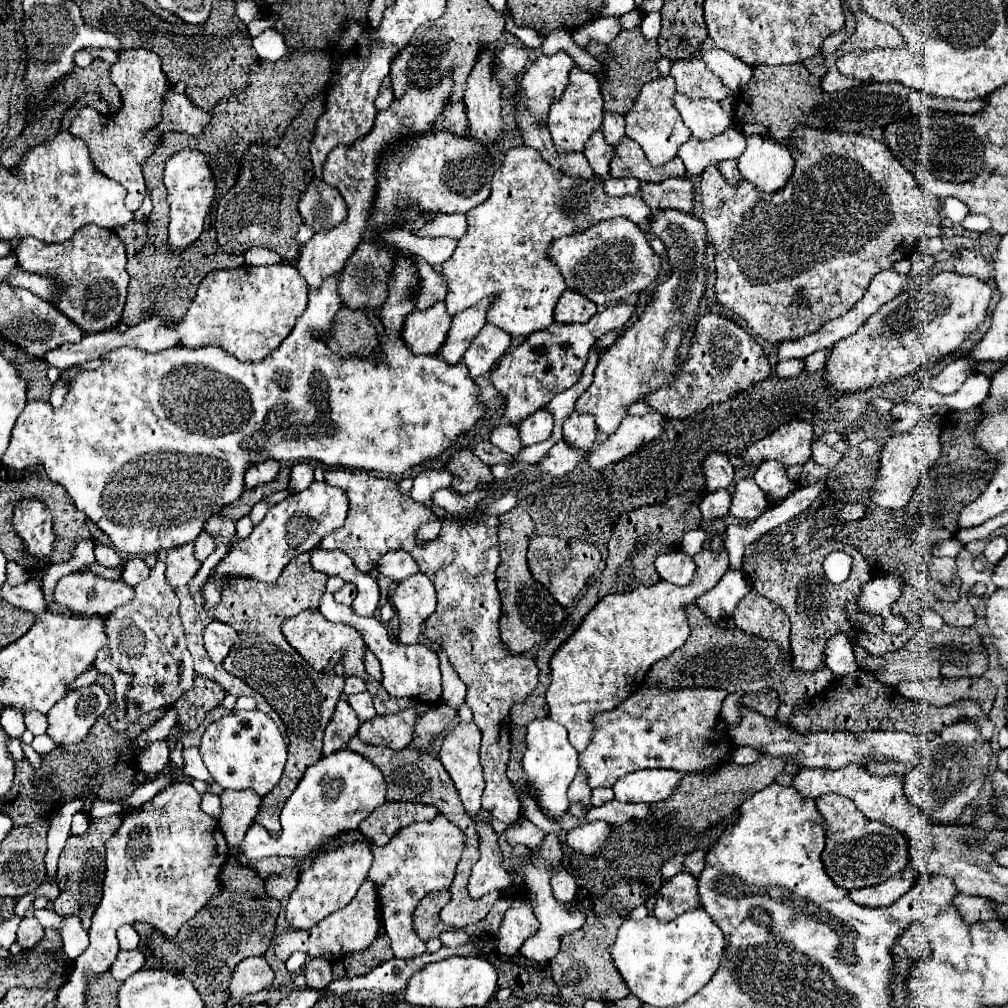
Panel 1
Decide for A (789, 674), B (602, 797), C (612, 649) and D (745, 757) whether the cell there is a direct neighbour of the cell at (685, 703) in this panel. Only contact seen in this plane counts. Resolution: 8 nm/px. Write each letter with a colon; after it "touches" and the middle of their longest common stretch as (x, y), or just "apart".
A: touches (687, 687)
B: touches (602, 786)
C: touches (606, 710)
D: touches (731, 752)

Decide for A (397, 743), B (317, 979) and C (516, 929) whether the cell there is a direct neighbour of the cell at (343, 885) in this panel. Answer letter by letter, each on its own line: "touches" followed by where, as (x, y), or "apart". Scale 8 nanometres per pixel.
A: apart
B: apart
C: apart

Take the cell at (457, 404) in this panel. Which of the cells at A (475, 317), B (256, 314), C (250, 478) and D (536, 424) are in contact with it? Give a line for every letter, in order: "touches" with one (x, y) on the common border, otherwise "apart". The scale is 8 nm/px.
A: touches (447, 360)
B: touches (217, 345)
C: touches (256, 463)
D: apart

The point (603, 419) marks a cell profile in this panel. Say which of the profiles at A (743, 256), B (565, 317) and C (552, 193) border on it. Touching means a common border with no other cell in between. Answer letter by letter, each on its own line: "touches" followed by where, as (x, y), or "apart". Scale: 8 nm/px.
A: touches (704, 231)
B: apart
C: touches (649, 220)

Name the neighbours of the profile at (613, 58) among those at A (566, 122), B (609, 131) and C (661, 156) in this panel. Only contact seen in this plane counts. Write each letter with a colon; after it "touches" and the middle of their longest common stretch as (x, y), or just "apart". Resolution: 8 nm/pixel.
A: touches (601, 93)
B: touches (614, 112)
C: touches (639, 93)

